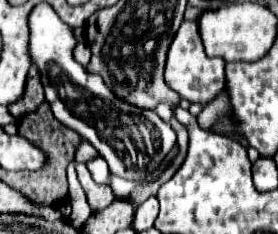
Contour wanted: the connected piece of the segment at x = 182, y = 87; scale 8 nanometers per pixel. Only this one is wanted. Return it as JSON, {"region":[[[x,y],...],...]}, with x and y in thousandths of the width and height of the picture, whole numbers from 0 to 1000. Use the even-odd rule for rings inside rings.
{"region":[[[658,85],[608,197],[608,231],[594,265],[594,350],[651,419],[737,453],[809,376],[809,274],[802,248],[752,248],[737,231],[723,145],[709,137],[709,94]]]}

